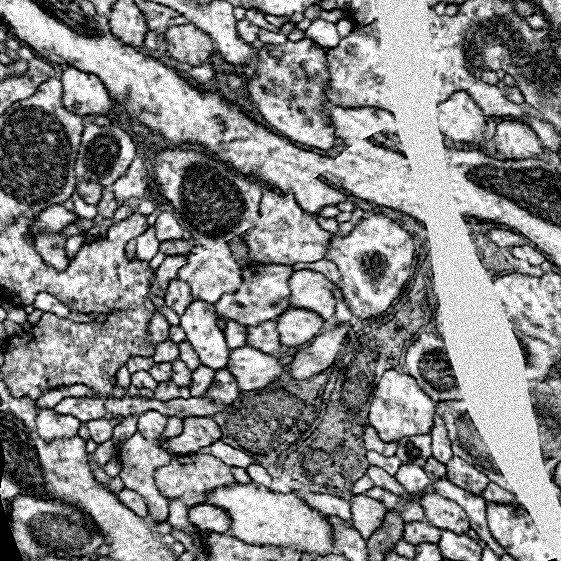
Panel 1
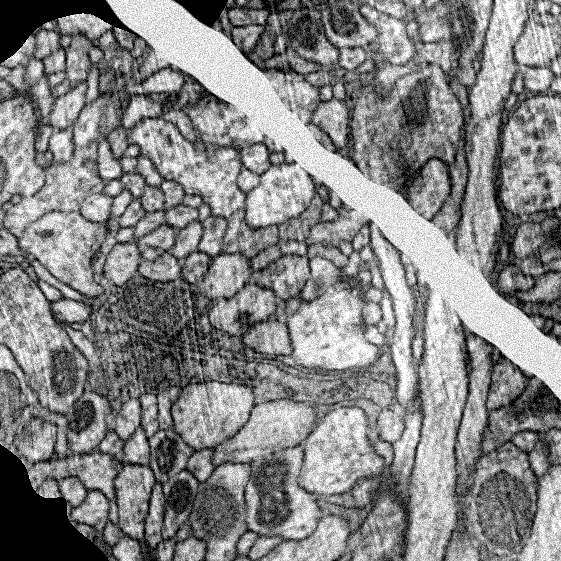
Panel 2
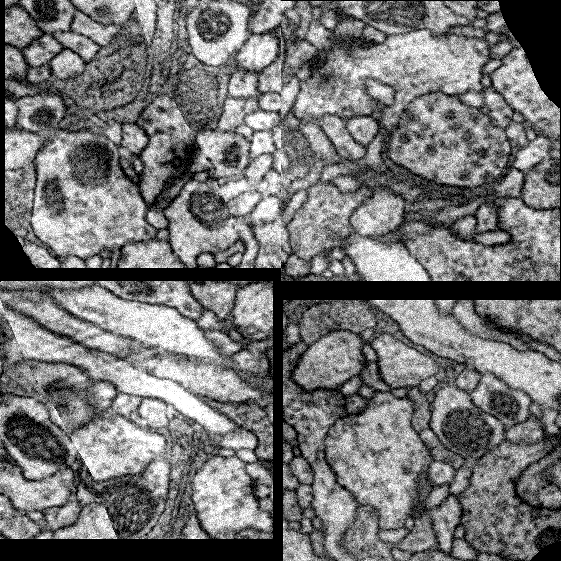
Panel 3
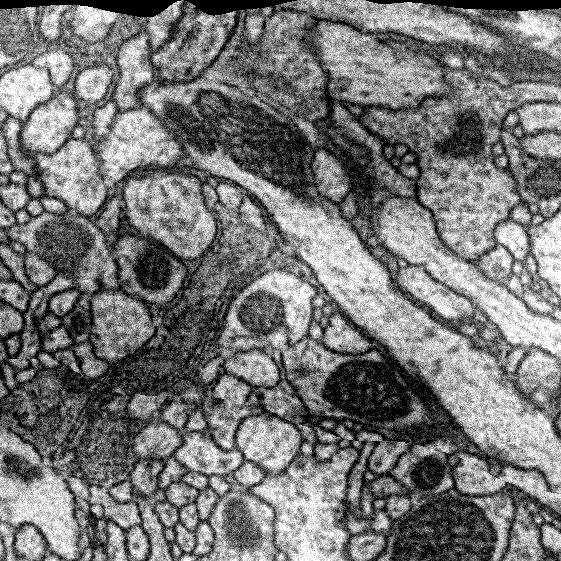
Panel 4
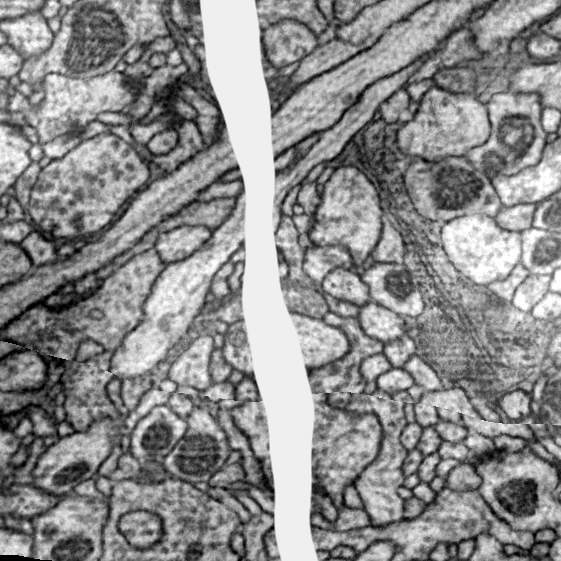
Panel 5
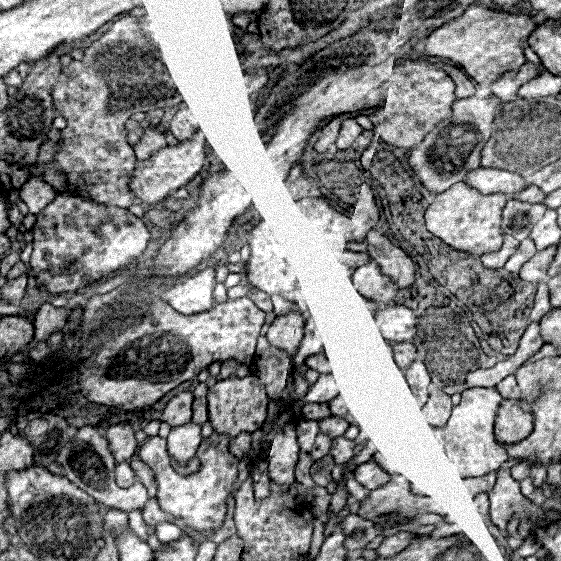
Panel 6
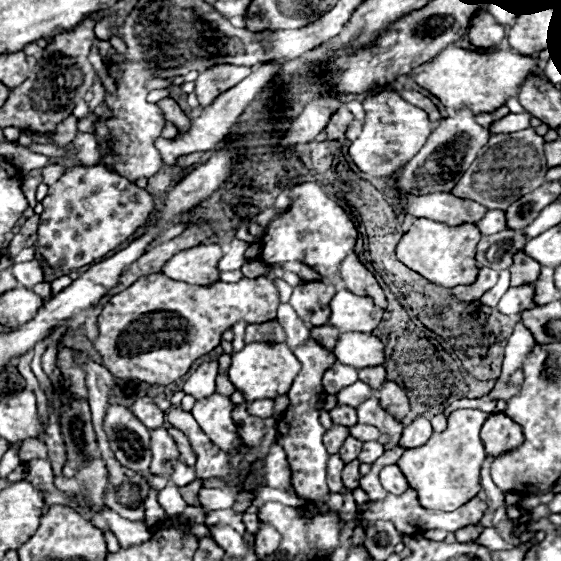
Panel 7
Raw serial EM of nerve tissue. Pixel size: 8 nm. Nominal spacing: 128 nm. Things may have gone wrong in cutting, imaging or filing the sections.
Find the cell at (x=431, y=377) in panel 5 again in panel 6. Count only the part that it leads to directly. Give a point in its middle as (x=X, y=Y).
(x=417, y=376)

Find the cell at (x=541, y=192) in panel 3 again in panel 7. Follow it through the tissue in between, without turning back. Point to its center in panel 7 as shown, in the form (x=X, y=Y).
(x=14, y=309)

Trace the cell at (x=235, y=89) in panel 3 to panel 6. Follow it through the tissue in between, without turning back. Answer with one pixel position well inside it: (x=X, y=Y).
(x=403, y=354)

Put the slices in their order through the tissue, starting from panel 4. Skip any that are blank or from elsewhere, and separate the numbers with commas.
4, 1, 6, 7, 2, 5, 3

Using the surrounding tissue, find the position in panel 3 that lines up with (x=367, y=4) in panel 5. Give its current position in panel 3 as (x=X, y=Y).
(x=160, y=307)

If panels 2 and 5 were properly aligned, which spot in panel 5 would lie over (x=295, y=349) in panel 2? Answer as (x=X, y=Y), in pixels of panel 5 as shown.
(x=378, y=231)

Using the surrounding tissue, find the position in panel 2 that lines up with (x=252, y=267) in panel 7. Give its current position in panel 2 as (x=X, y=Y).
(x=356, y=260)

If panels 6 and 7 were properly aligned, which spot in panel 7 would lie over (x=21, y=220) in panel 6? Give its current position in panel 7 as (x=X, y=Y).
(x=34, y=195)

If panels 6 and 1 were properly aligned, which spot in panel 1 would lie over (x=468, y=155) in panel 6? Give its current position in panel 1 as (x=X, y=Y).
(x=447, y=391)

